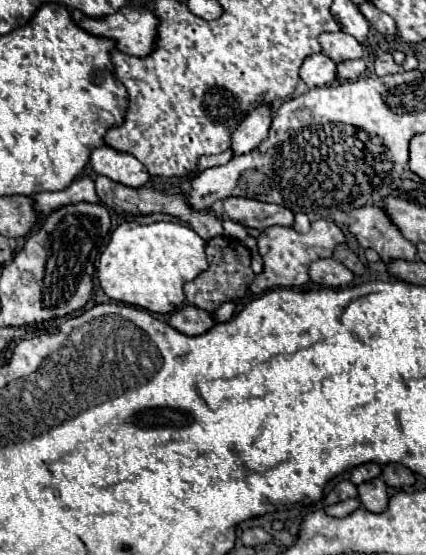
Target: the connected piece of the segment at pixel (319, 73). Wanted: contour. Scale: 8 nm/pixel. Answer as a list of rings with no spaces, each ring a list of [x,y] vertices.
[[[322,52],[312,54],[300,68],[300,78],[308,86],[326,86],[336,78],[336,64]]]

